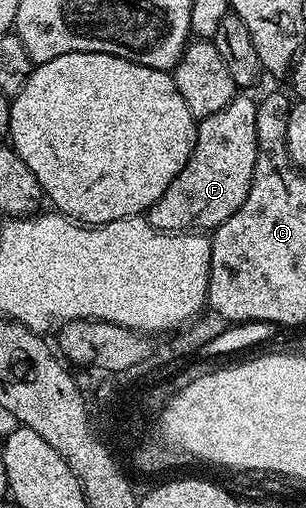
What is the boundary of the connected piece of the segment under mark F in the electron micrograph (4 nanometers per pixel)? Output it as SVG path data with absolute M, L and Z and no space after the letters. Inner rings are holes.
M236 94L224 110L197 121L196 142L184 170L172 178L172 186L150 208L148 219L153 228L161 232L213 230L242 205L256 170L257 109L255 97Z

